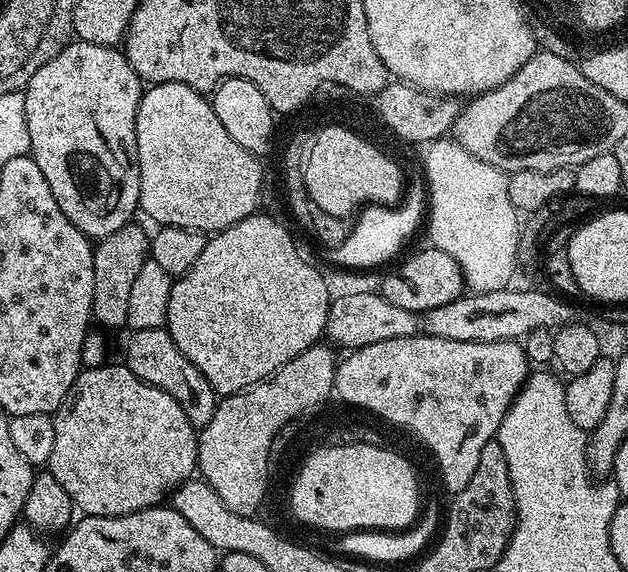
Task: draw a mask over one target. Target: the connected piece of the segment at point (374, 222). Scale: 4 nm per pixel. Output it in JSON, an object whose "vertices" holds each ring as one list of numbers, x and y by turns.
{"vertices":[[418,179,405,191,405,198,400,205,370,204,358,215,358,220,348,231,346,240,335,247,330,258,346,268,374,268,387,262,388,258,398,253,406,238,421,225,426,208,426,186]]}

